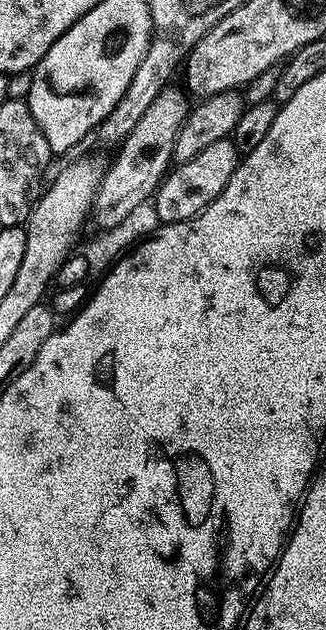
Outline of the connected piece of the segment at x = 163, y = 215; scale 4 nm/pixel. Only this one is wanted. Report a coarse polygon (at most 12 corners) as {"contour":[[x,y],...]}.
{"contour":[[229,138],[170,169],[157,222],[194,218],[227,188],[239,151]]}

